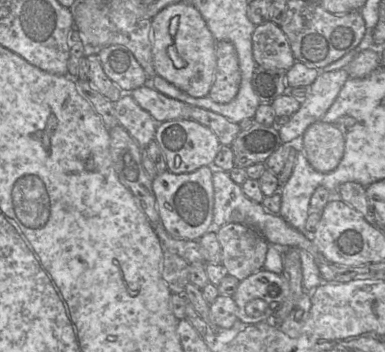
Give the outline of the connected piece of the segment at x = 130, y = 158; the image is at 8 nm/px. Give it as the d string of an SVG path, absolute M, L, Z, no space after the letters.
M120 124L109 129L110 152L119 181L136 197L153 228L161 219L151 178L142 162L142 148Z

